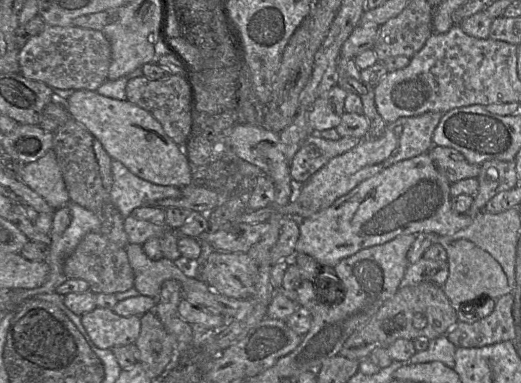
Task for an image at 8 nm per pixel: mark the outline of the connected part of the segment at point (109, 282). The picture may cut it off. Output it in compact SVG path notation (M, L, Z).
M90 232L83 237L75 250L66 258L63 271L68 279L85 280L89 290L95 294L124 292L134 285L134 273L124 247L110 241L101 232Z

